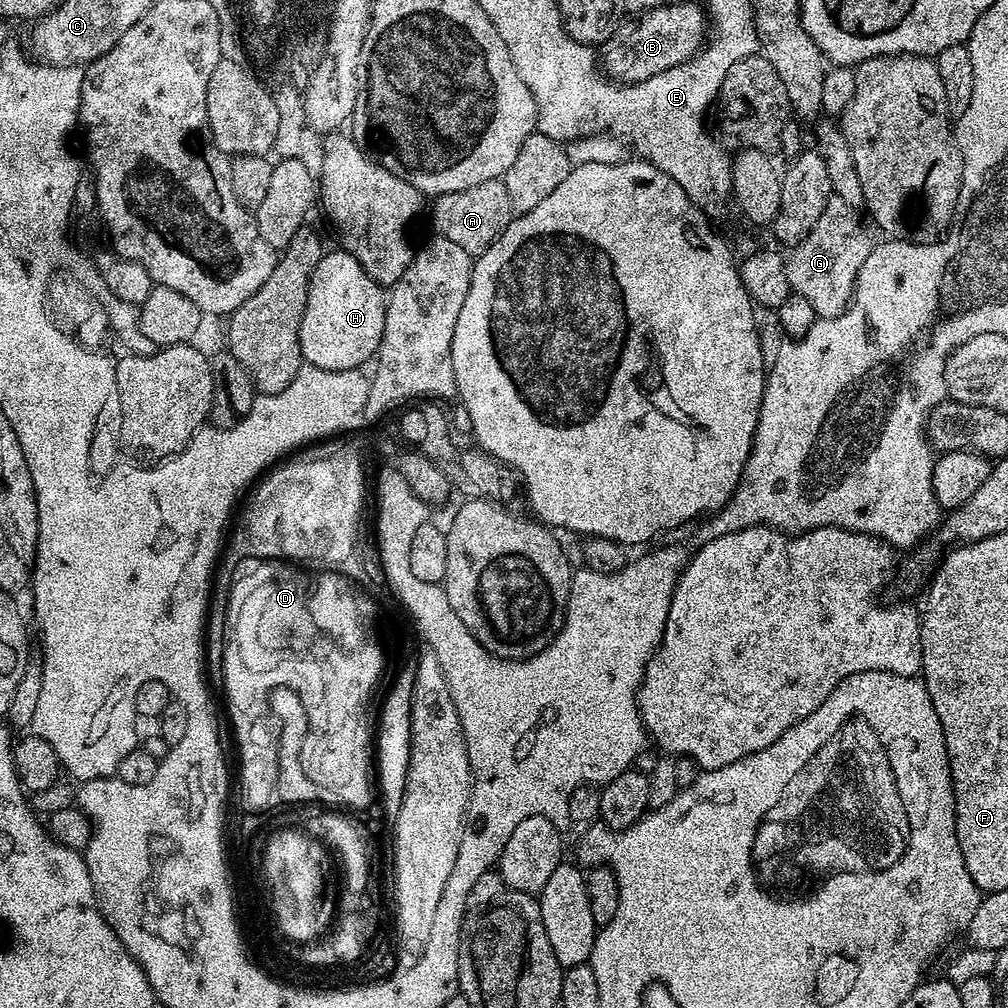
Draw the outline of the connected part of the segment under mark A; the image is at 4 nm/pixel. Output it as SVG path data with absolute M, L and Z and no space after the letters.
M503 179L478 182L478 186L470 186L470 190L447 192L435 197L431 204L435 235L450 238L473 258L482 255L514 218L510 194L506 194Z

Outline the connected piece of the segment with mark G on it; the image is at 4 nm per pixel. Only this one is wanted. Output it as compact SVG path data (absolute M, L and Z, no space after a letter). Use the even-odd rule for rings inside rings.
M835 194L826 202L822 218L814 222L810 234L786 256L786 274L793 292L802 294L816 311L817 317L837 316L852 301L858 270L870 254L873 241L860 221L861 213L850 202Z

